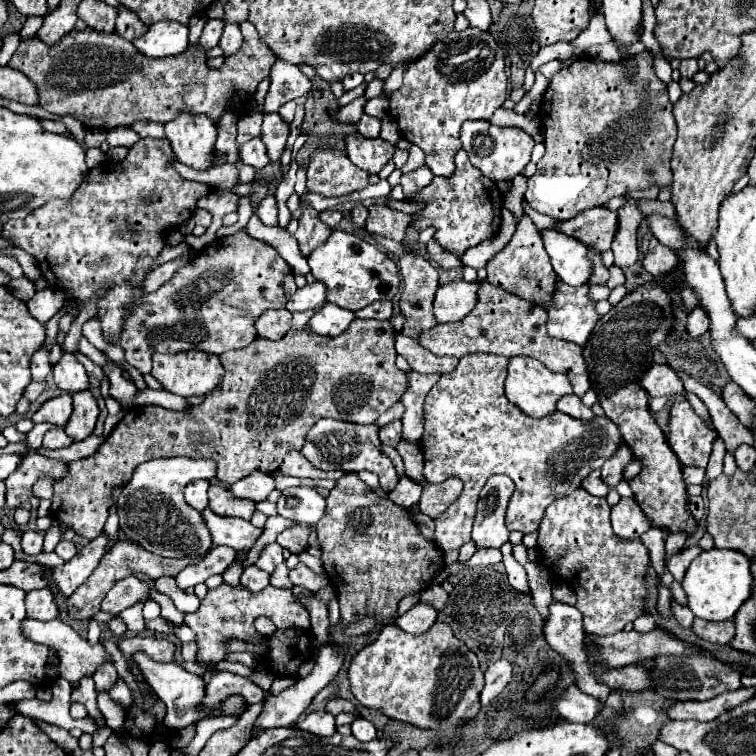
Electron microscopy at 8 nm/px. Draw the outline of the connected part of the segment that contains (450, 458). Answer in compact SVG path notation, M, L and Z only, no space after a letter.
M470 353L460 359L456 369L452 373L444 373L440 381L430 389L430 393L424 399L424 435L422 435L422 453L424 453L424 477L430 483L440 483L448 477L460 477L464 481L462 495L440 515L434 519L436 531L434 541L442 551L460 549L464 543L470 541L470 527L476 513L476 503L480 489L484 487L486 479L496 473L510 475L510 479L516 485L516 491L510 499L508 513L506 513L506 525L512 531L532 533L538 529L546 507L574 489L580 487L580 481L594 469L600 469L608 457L616 451L616 445L620 445L620 429L614 421L610 421L606 415L594 417L592 421L576 421L574 417L568 417L560 411L548 413L548 417L528 417L516 409L505 395L504 381L506 379L506 365L508 359L494 355L494 353Z

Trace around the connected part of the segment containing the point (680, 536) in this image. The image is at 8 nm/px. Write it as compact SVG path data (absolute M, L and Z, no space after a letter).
M678 531L678 533L672 533L668 539L666 539L666 557L664 557L665 564L670 561L672 555L676 555L678 551L682 551L686 547L686 539L688 535L684 531Z

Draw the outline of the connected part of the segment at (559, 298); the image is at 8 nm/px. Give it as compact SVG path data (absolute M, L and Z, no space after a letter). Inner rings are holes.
M556 279L552 299L542 305L548 311L546 329L550 337L584 345L598 321L596 303L588 297L590 285L572 289L564 281Z

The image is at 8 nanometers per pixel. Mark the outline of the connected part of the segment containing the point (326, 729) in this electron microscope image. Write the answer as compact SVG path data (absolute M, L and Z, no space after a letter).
M312 711L306 715L306 719L296 723L298 729L314 733L318 737L328 737L336 733L336 725L334 725L334 715L326 713L326 711Z

